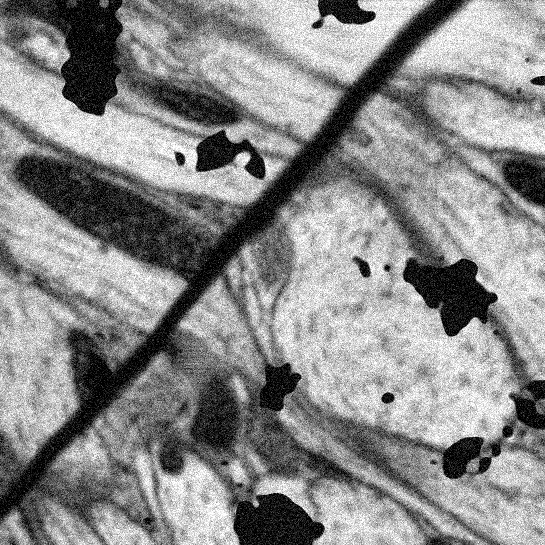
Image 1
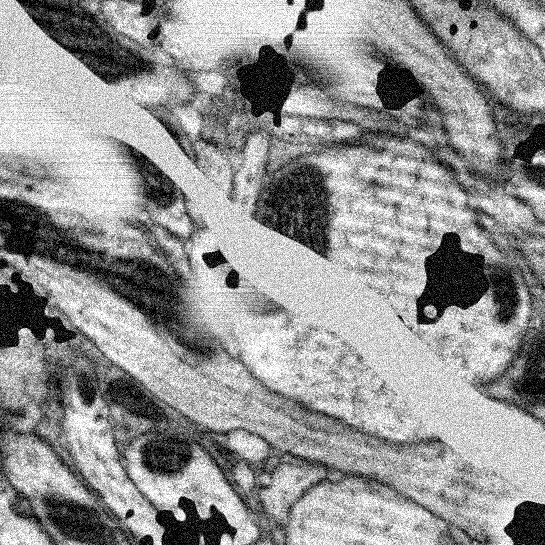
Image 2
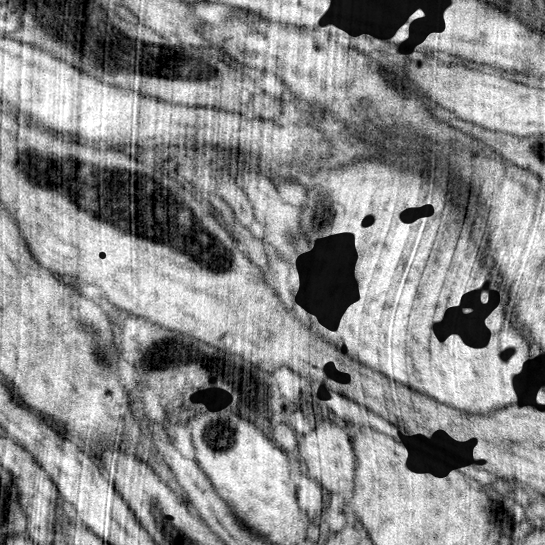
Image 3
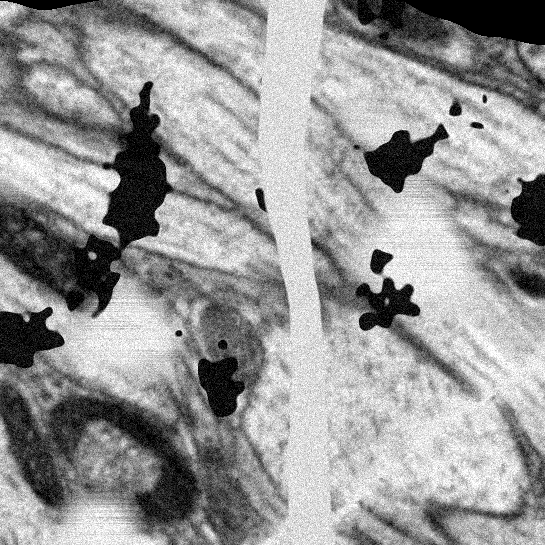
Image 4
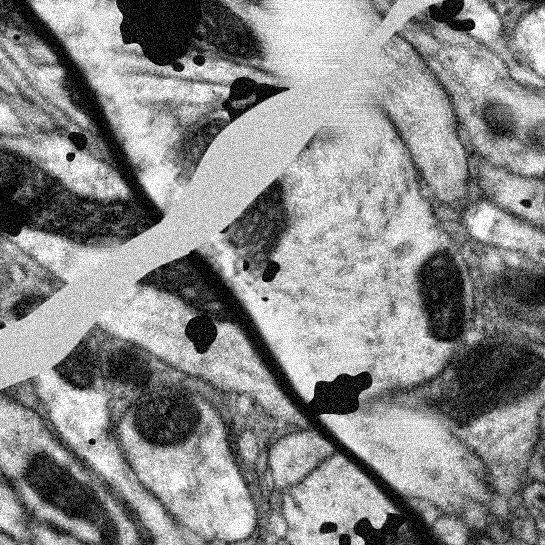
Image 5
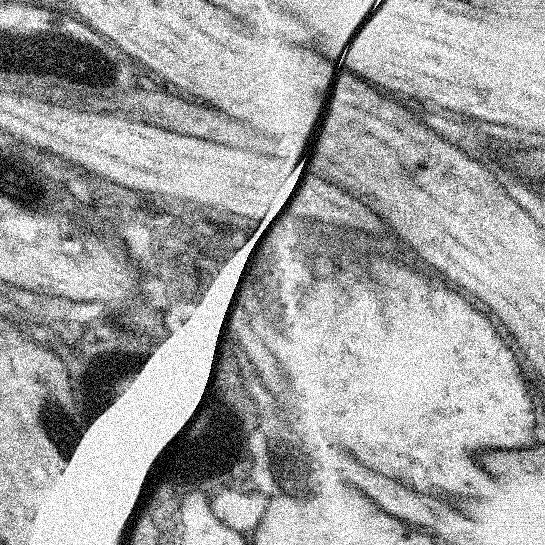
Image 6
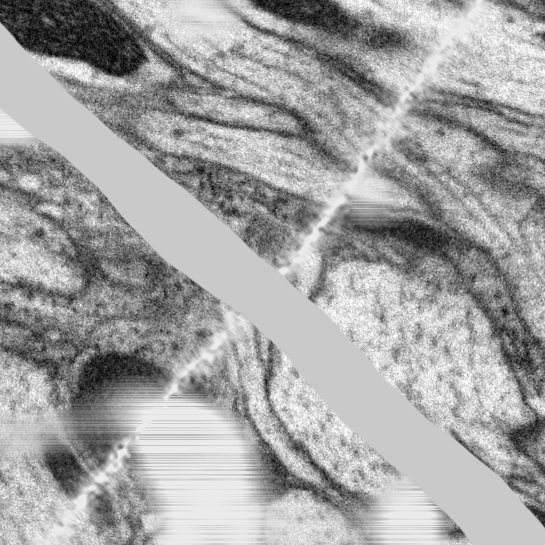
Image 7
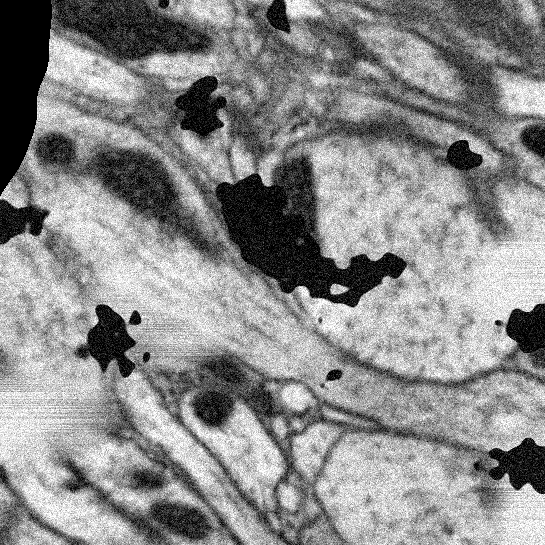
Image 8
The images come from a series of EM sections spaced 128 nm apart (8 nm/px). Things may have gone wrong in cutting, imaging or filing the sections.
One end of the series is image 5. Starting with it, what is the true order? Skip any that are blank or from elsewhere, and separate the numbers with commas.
5, 2, 8, 3, 1, 4, 6, 7

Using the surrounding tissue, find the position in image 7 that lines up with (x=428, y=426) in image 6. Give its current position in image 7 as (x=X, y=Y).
(x=424, y=392)

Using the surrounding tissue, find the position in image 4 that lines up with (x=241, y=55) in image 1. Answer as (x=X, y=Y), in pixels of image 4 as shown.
(x=186, y=91)

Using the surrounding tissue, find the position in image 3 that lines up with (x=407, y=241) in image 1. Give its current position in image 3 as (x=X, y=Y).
(x=441, y=231)

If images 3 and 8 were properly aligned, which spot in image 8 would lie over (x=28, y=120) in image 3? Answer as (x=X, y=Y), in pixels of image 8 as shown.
(x=58, y=95)

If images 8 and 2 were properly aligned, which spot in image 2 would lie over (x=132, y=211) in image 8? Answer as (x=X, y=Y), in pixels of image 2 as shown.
(x=92, y=264)

